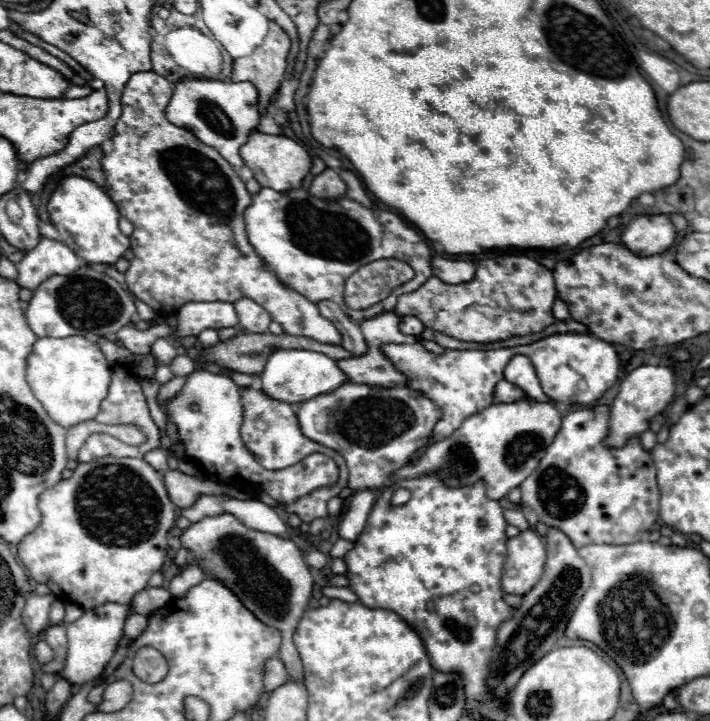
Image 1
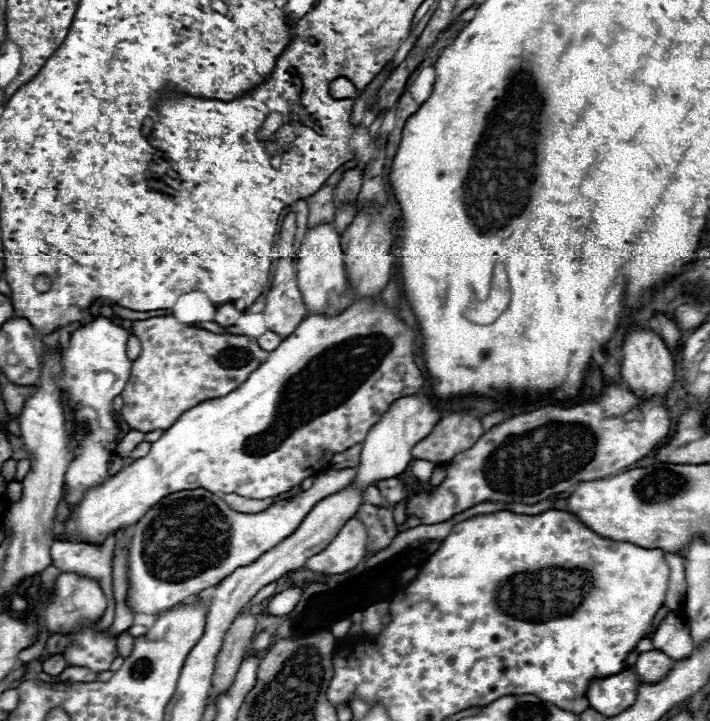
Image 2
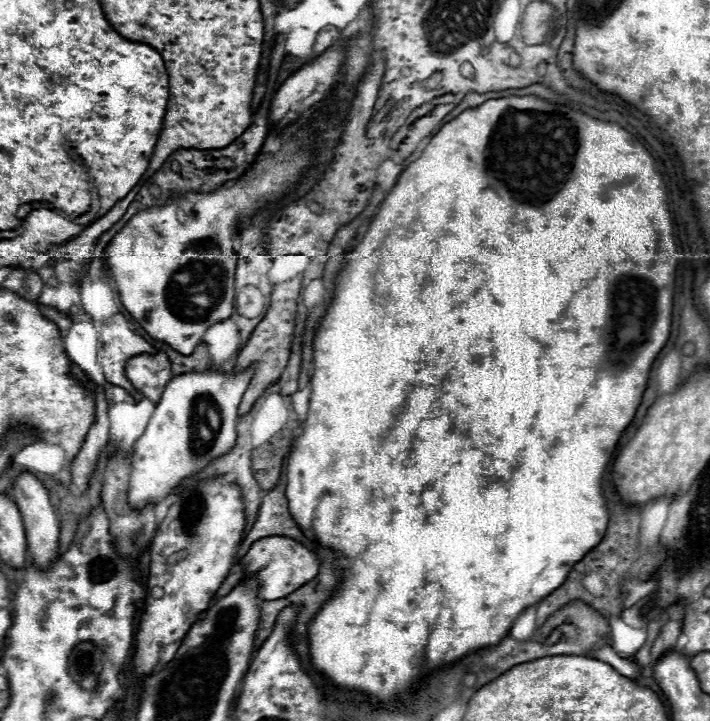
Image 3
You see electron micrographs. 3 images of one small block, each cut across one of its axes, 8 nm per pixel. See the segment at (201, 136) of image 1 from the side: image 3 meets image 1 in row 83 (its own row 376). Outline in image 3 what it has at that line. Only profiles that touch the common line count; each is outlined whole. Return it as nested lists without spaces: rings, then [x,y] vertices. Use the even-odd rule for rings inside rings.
[[[250,370],[240,376],[188,372],[168,382],[146,432],[132,446],[126,498],[134,510],[142,510],[148,504],[160,504],[184,478],[196,476],[212,460],[234,448],[238,404],[248,384],[248,376],[252,376]]]

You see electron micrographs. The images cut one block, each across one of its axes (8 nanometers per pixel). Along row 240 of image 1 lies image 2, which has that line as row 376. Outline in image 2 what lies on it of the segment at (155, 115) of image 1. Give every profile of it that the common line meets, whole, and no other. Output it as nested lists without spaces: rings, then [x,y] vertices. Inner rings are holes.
[[[174,316],[136,320],[132,334],[140,338],[142,354],[132,362],[132,376],[120,394],[124,398],[122,418],[144,434],[168,430],[186,410],[236,390],[268,358],[268,352],[258,346],[256,338],[214,334],[204,328],[186,326]]]

